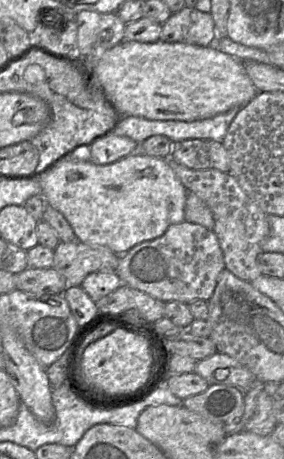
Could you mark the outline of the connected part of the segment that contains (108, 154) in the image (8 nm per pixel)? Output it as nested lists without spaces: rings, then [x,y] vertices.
[[[111,131],[96,138],[90,144],[90,161],[98,165],[116,162],[139,149],[139,144],[127,136]]]

